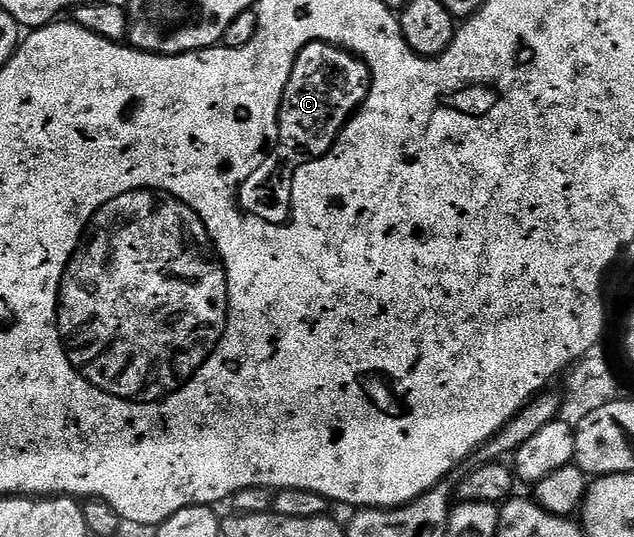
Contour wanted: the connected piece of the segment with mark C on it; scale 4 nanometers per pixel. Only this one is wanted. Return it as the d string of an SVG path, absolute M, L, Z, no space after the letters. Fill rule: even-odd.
M312 42L295 58L294 66L283 89L277 118L277 136L273 146L263 161L253 167L246 175L237 194L237 205L245 214L275 226L284 225L291 217L292 173L291 168L323 158L331 153L335 140L344 129L348 119L363 105L371 86L368 66L359 57L343 47L332 46L326 42Z

